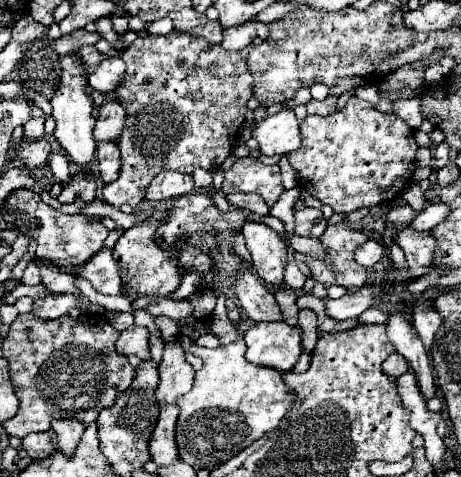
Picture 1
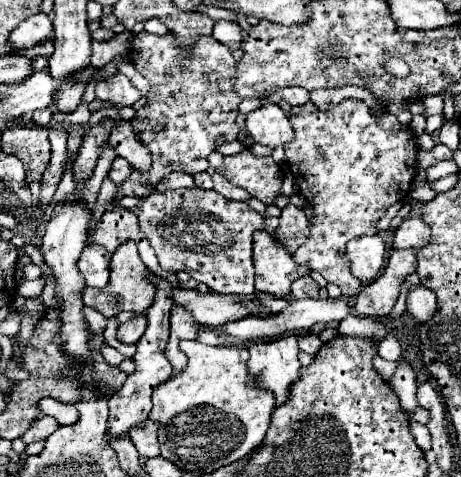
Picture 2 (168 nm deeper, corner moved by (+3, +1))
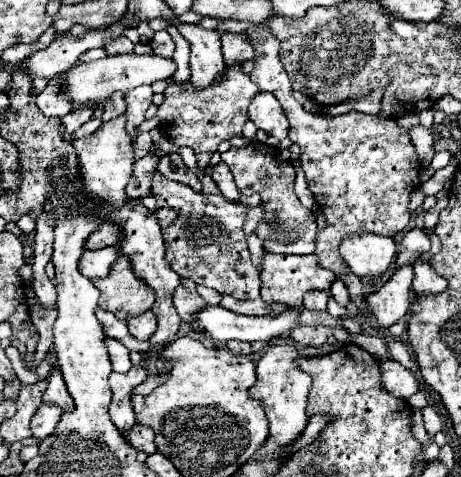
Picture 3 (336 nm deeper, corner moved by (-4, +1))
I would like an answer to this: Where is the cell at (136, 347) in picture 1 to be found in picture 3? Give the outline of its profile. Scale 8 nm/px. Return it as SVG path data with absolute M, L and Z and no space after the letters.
M147 311L143 315L137 315L137 317L131 317L127 321L127 327L129 327L129 333L137 339L137 341L147 341L155 329L157 329L157 321L155 321L155 315L153 311Z

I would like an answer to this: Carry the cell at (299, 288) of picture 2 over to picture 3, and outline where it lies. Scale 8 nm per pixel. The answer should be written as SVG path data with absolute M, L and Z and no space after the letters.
M307 291L305 299L303 299L303 307L305 309L325 309L327 307L327 299L329 293L327 291Z

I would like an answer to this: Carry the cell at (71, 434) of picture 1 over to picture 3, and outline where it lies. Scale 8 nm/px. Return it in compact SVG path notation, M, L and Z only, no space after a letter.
M59 369L51 371L49 377L47 377L47 381L49 381L49 387L47 387L47 391L43 393L43 401L45 401L45 403L55 403L55 405L59 405L63 411L71 413L71 411L75 409L75 405L73 405L69 393L67 393L67 387L63 385L63 377L59 377Z

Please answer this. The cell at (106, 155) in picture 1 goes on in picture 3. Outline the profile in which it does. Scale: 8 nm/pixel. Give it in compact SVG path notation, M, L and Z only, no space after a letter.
M151 153L135 161L131 179L127 183L127 197L137 199L151 193L151 175L157 169L157 163L159 163L159 155L151 155Z

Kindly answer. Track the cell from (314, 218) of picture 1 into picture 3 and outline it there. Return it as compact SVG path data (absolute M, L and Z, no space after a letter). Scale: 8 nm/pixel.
M249 143L241 149L231 147L227 153L221 153L221 161L231 169L235 183L243 195L259 193L265 207L265 225L263 229L269 235L261 235L261 223L255 231L263 239L263 249L271 253L293 253L293 255L309 255L315 251L315 235L317 223L311 209L303 207L297 199L293 185L295 183L295 169L289 161L279 157L279 149L269 147L265 143Z

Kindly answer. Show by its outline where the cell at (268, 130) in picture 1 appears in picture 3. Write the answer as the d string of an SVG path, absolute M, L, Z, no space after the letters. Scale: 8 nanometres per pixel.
M259 93L249 105L249 119L263 129L267 135L273 135L277 141L289 137L289 121L271 93Z

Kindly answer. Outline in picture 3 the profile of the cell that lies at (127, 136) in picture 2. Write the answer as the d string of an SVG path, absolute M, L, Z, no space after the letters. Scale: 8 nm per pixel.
M155 171L151 179L151 195L157 199L155 217L161 225L163 239L165 239L165 261L173 271L177 271L185 279L195 281L197 285L211 287L219 293L229 293L235 299L255 299L259 295L259 271L253 265L247 249L247 237L243 231L249 205L227 201L223 195L197 193L183 183L167 181L159 171Z

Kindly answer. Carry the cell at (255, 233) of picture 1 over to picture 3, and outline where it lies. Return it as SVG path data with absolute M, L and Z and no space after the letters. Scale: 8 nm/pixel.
M265 251L261 259L261 297L267 303L283 303L287 307L301 307L303 295L309 289L327 289L335 275L323 267L319 267L315 255L275 255Z

